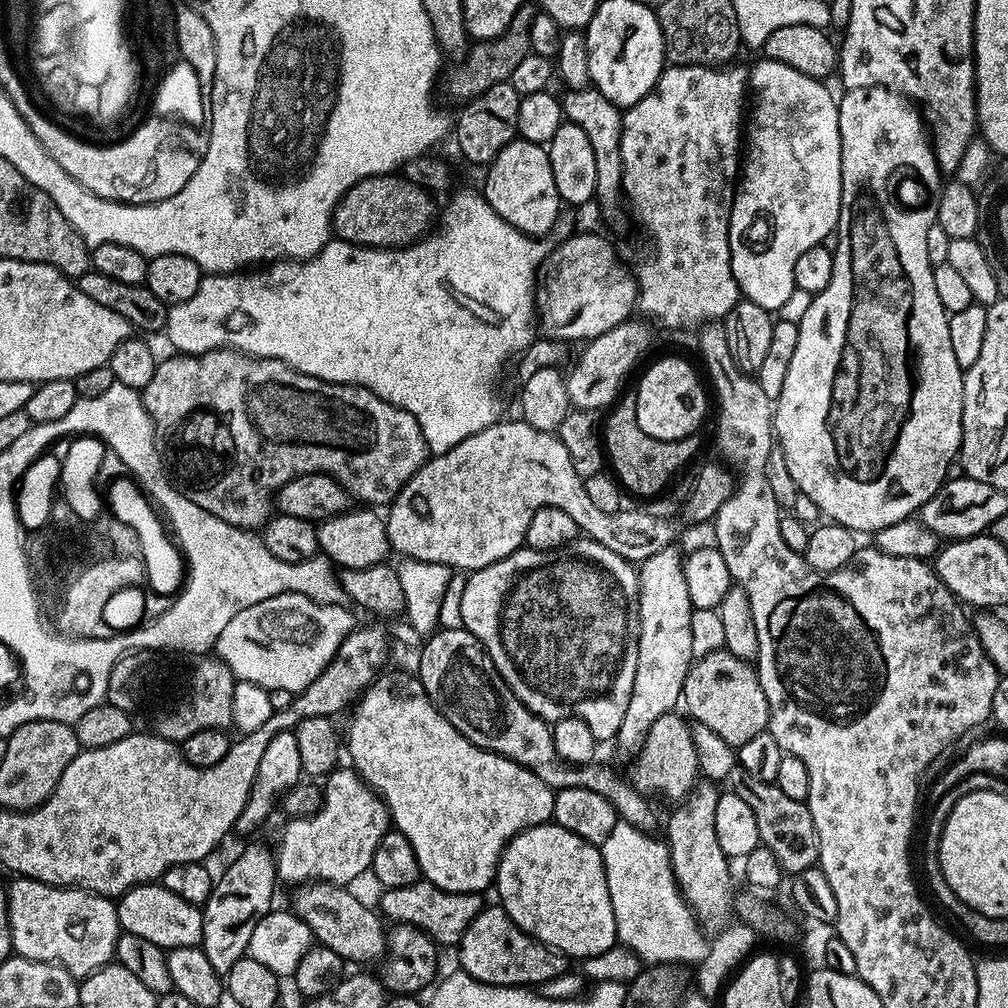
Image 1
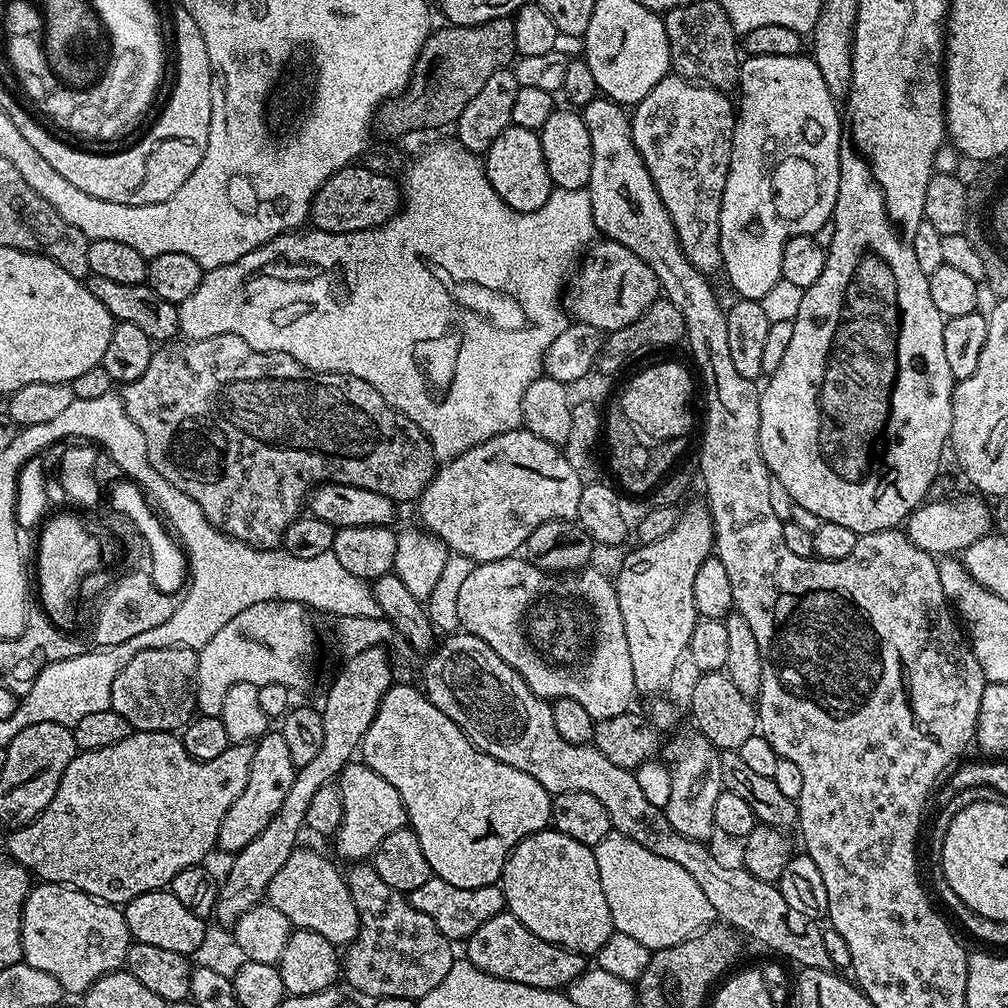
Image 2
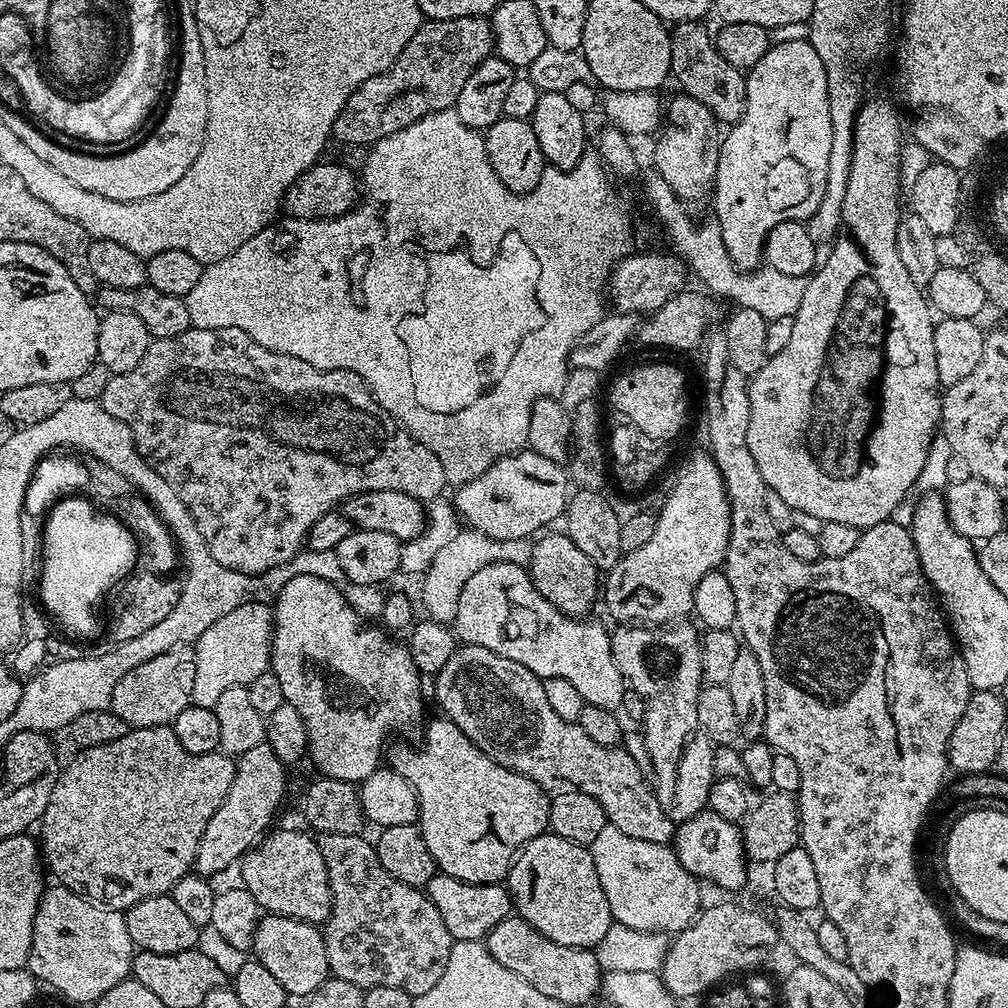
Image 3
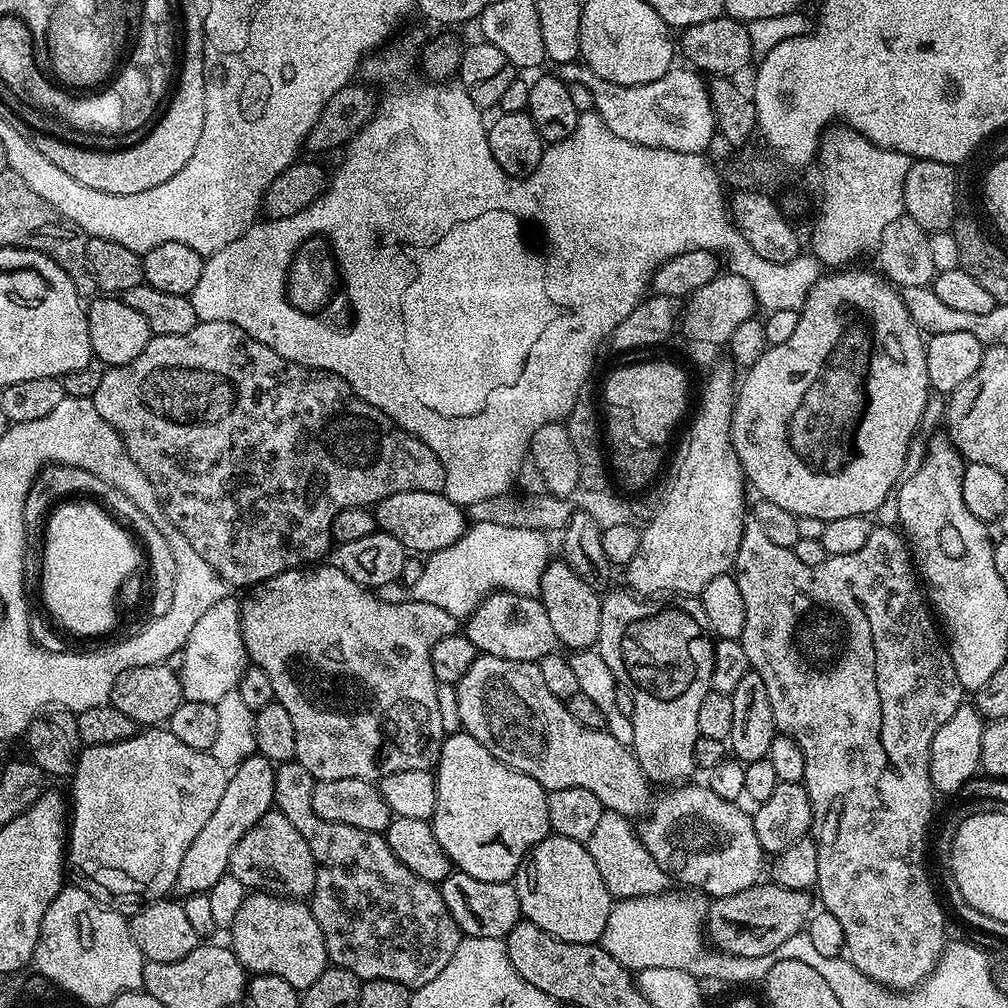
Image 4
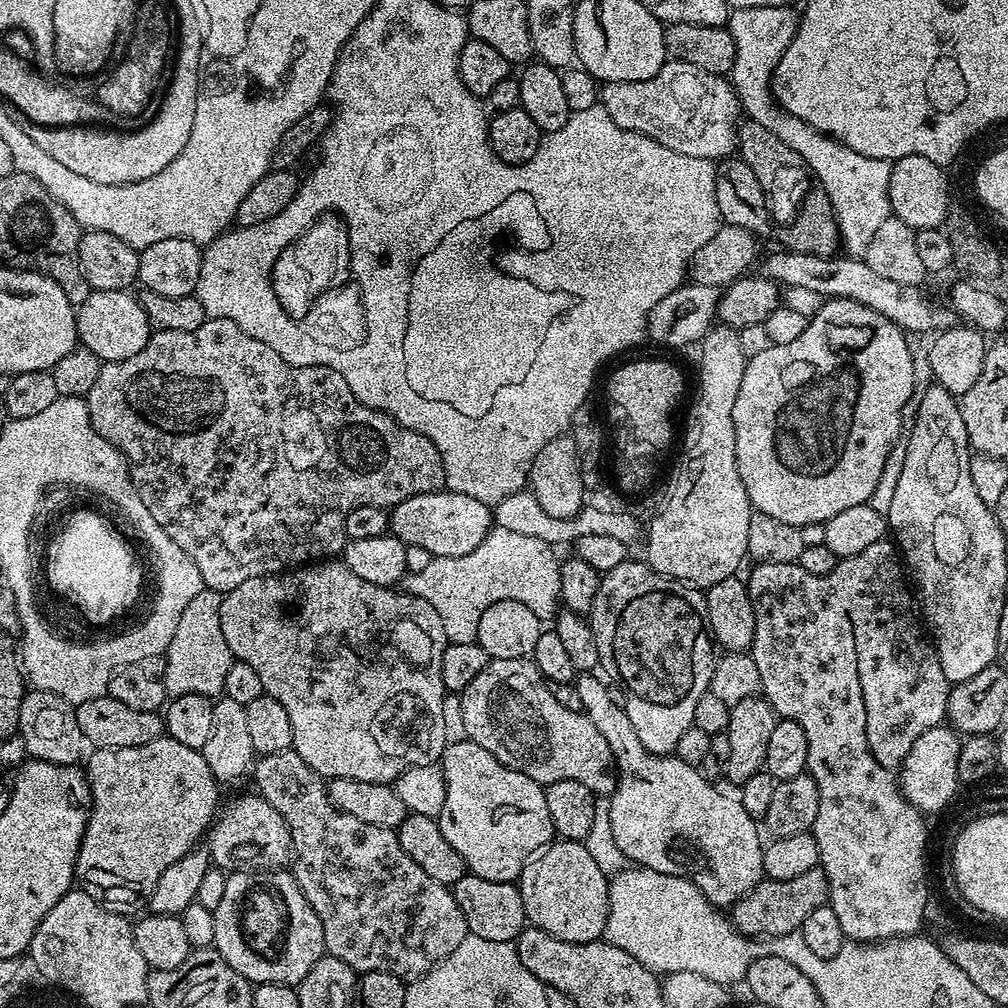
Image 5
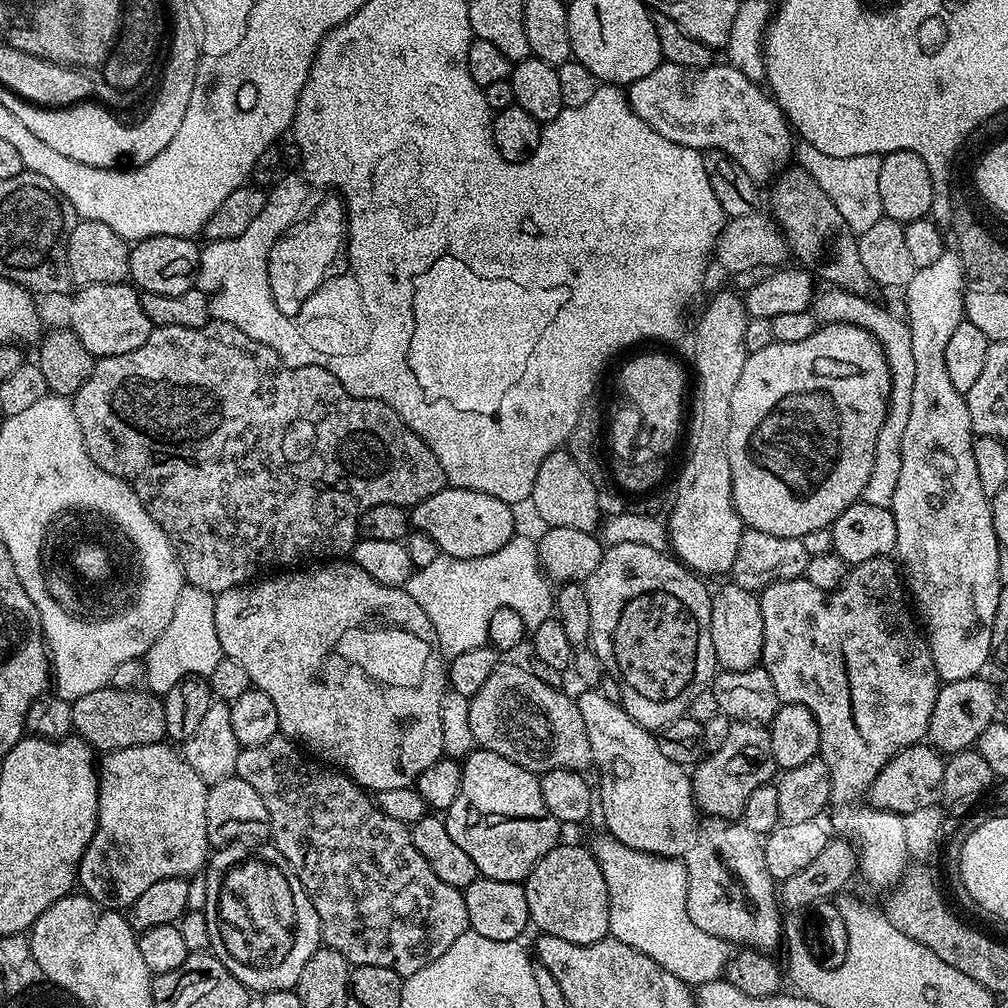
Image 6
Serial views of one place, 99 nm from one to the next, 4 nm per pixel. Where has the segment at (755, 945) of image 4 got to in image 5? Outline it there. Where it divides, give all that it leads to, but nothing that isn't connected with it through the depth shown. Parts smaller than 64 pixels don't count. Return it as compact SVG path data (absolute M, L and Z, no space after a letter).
M817 866L814 870L806 870L798 878L785 880L763 879L746 892L740 900L730 908L730 923L743 936L767 938L770 936L785 936L791 932L799 932L802 922L818 906L828 903L828 882L823 868Z

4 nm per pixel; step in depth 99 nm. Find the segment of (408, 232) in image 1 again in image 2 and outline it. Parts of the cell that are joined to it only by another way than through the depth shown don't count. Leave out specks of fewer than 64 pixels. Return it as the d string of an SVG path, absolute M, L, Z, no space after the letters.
M349 166L335 172L316 191L312 199L310 224L315 231L334 234L370 230L385 224L401 207L402 188L393 177L374 174L361 166Z

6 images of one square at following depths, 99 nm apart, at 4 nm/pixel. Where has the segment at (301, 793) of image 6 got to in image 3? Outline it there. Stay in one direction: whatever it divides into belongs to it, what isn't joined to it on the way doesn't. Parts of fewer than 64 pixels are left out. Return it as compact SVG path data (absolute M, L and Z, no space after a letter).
M325 832L318 840L322 856L326 858L328 877L330 878L332 890L332 912L322 928L324 941L326 942L326 958L328 959L329 973L337 980L354 982L354 986L365 990L377 988L378 986L394 986L398 990L406 990L413 998L421 996L426 994L426 990L430 990L430 986L434 986L434 982L438 982L438 978L442 978L442 970L446 970L446 962L450 962L450 950L454 943L452 935L450 930L446 930L446 922L442 922L442 914L438 914L438 906L434 906L434 902L429 898L427 891L414 886L406 886L406 882L398 882L398 878L386 874L386 870L382 870L382 862L378 862L375 843L371 839L364 839L363 835L343 836L342 834Z

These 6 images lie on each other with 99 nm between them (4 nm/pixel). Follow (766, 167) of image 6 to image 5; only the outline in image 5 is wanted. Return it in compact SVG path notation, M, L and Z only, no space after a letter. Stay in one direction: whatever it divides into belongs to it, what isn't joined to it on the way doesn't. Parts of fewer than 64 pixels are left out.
M669 59L660 67L658 74L654 74L654 78L646 78L642 82L604 84L599 103L603 104L606 114L610 114L610 118L622 126L622 130L654 138L654 142L662 142L662 146L670 146L670 150L678 150L678 154L690 154L690 158L719 162L731 157L736 147L738 117L742 112L740 99L725 77L698 70L698 66L690 66L690 62Z

